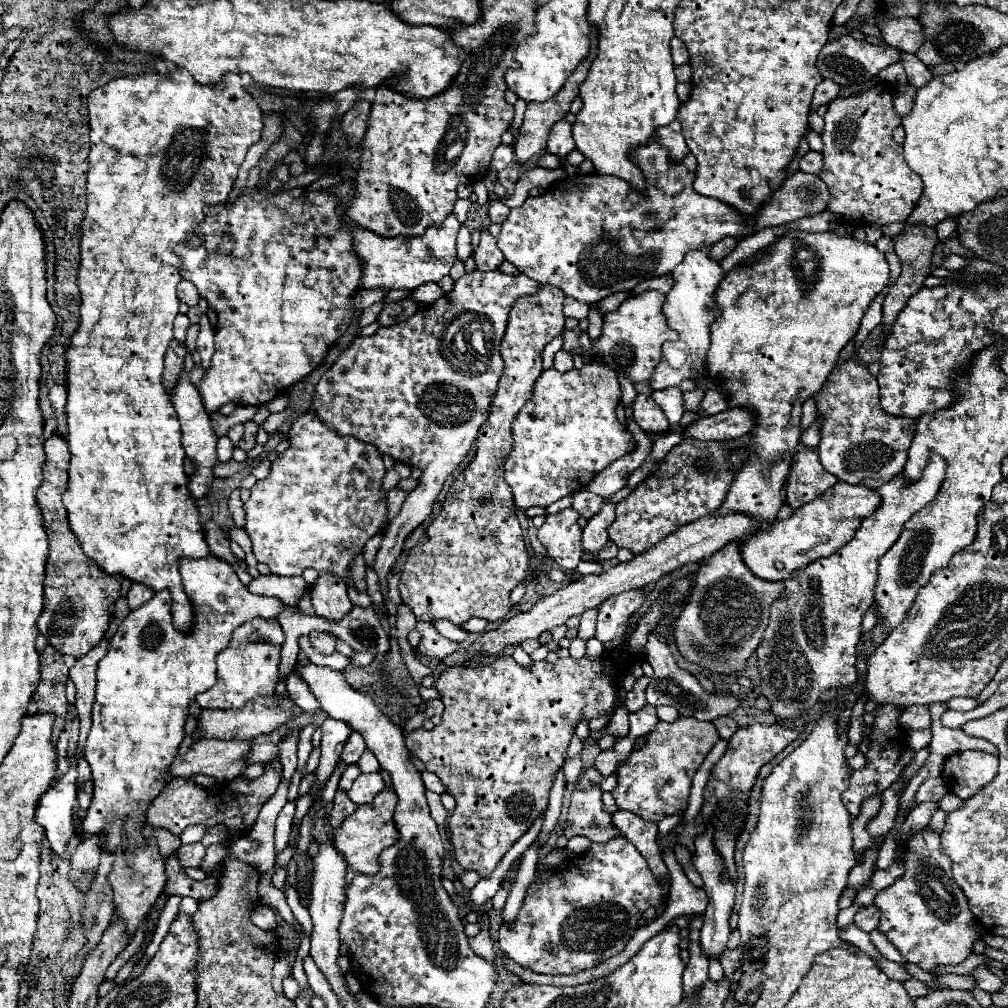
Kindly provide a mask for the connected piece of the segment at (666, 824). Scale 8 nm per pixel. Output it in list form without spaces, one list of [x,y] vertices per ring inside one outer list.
[[[683,812],[677,816],[677,814],[671,814],[671,816],[667,816],[667,818],[663,818],[663,822],[659,822],[659,834],[661,836],[667,836],[677,824],[679,824],[679,820],[683,818]]]

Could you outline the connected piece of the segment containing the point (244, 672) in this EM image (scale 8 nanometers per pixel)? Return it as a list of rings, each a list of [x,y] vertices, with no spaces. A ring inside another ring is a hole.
[[[255,618],[239,626],[231,636],[229,646],[221,650],[217,656],[217,684],[211,690],[199,694],[197,704],[201,708],[229,710],[229,708],[241,708],[243,704],[247,704],[257,696],[271,696],[279,680],[277,666],[279,666],[281,644],[283,644],[283,632],[275,618],[273,620]],[[253,634],[261,636],[261,640],[247,640]]]

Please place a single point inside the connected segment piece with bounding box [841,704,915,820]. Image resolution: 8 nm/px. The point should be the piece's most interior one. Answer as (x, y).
(889, 754)

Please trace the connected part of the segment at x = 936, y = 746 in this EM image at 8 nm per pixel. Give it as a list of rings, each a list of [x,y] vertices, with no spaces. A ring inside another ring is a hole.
[[[936,702],[929,705],[931,715],[932,739],[929,748],[933,754],[941,754],[941,756],[949,756],[951,752],[961,752],[961,750],[985,750],[997,756],[997,748],[983,740],[983,738],[973,738],[967,736],[963,730],[951,730],[945,728],[940,723],[942,714],[947,710],[944,702]]]

